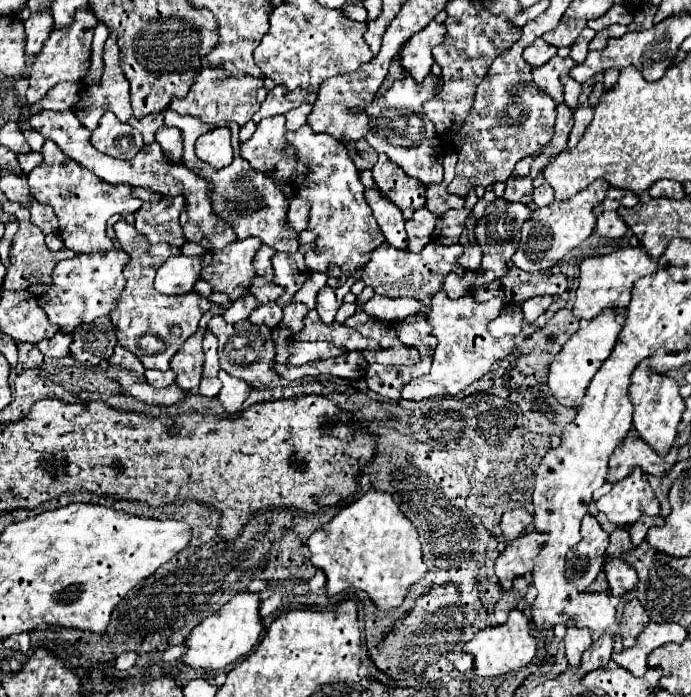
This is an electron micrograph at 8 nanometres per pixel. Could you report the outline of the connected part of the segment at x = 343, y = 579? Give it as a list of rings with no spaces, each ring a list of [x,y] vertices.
[[[366,492],[360,500],[344,506],[328,526],[316,530],[308,538],[308,548],[312,554],[312,564],[320,568],[328,582],[326,582],[326,592],[328,596],[336,596],[346,588],[358,588],[364,590],[370,600],[376,604],[380,610],[392,610],[398,608],[404,598],[408,596],[408,590],[412,584],[416,584],[424,574],[426,574],[426,564],[422,562],[422,546],[418,542],[418,532],[408,522],[408,518],[398,510],[396,502],[392,500],[390,494],[386,492]]]

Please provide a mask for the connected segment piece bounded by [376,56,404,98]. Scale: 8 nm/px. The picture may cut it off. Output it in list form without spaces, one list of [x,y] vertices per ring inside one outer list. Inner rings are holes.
[[[399,56],[395,57],[392,60],[392,64],[390,64],[390,72],[388,72],[388,76],[386,76],[386,80],[384,80],[384,84],[380,86],[380,92],[376,94],[376,98],[378,96],[382,96],[384,94],[384,90],[394,82],[394,80],[398,80],[398,78],[402,78],[402,72],[404,72],[404,68],[400,66]]]

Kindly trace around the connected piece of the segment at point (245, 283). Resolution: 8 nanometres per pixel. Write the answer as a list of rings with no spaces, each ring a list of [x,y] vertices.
[[[244,238],[228,244],[222,250],[210,250],[204,256],[204,268],[200,276],[208,280],[216,292],[224,292],[232,300],[238,300],[248,292],[250,280],[254,278],[252,258],[258,248],[260,240]]]

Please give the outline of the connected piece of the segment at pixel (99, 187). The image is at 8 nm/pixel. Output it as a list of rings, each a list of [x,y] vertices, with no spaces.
[[[44,140],[42,146],[42,158],[44,162],[36,166],[28,174],[28,186],[30,194],[44,202],[50,204],[58,216],[60,222],[60,236],[66,244],[66,248],[74,252],[102,252],[112,248],[112,240],[106,234],[106,220],[114,214],[126,216],[134,214],[140,206],[142,200],[132,196],[132,186],[130,184],[108,184],[94,176],[90,170],[80,168],[70,156],[66,156],[52,140]]]

